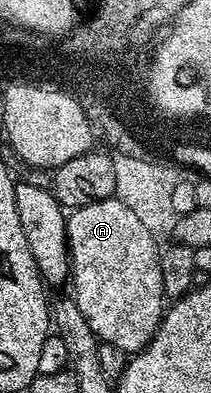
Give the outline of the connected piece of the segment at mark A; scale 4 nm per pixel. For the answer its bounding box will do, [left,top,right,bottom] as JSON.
[67,198,165,354]

